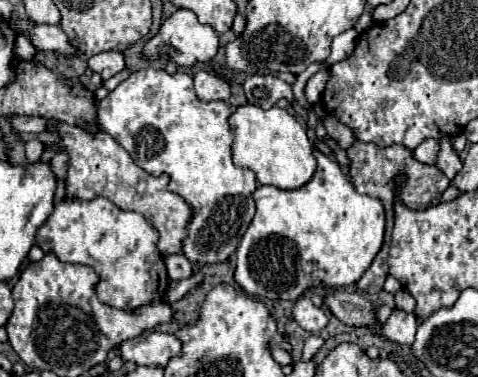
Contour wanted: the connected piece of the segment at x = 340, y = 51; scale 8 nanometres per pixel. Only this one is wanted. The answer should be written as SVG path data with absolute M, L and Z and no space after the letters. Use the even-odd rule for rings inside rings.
M352 28L352 30L342 32L340 36L336 36L332 40L332 52L330 52L328 60L326 60L328 66L332 66L334 62L340 62L340 60L344 60L344 58L348 58L352 54L352 48L356 44L356 36L358 36L358 32Z

